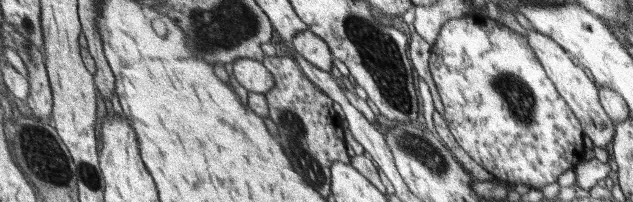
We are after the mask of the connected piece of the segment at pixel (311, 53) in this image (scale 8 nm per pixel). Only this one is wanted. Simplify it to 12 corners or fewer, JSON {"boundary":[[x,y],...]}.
{"boundary":[[311,30],[296,35],[294,47],[305,60],[331,73],[333,56]]}

